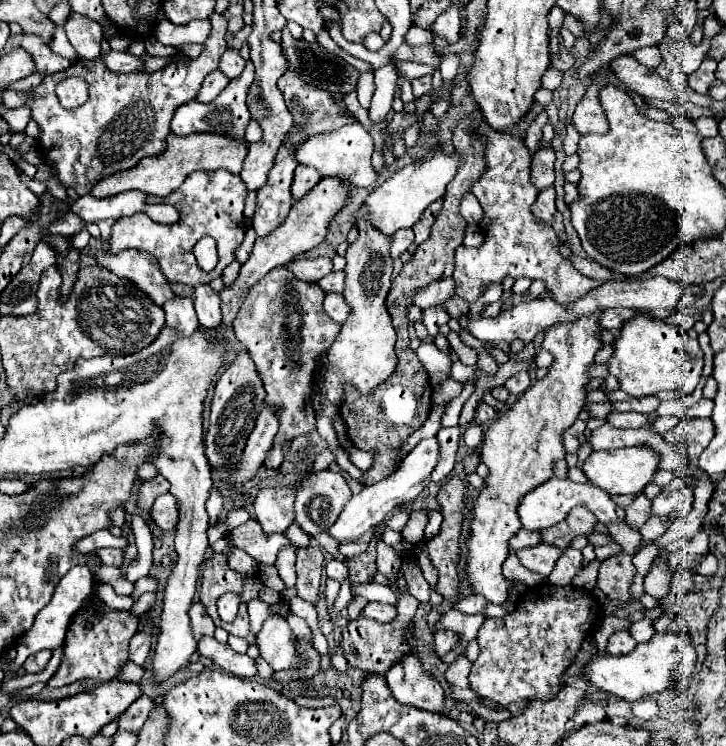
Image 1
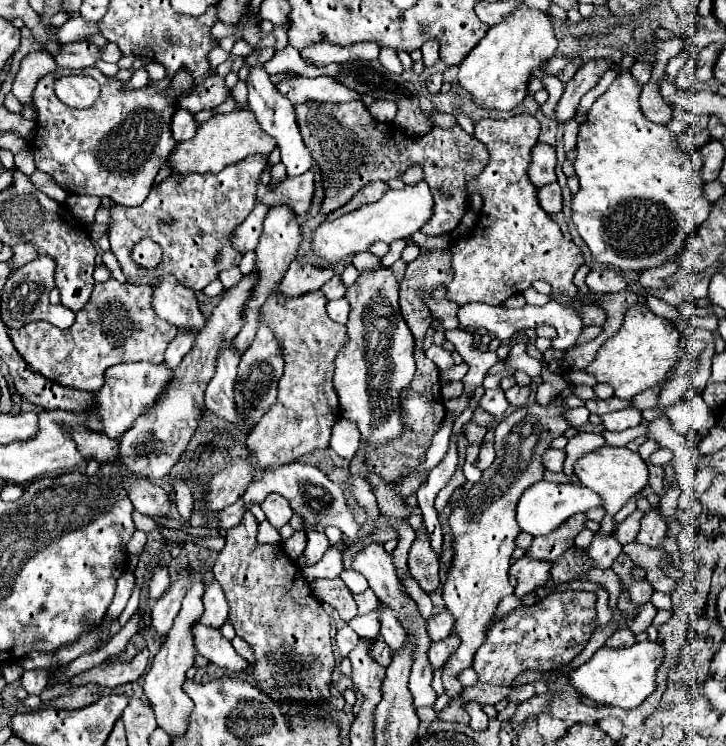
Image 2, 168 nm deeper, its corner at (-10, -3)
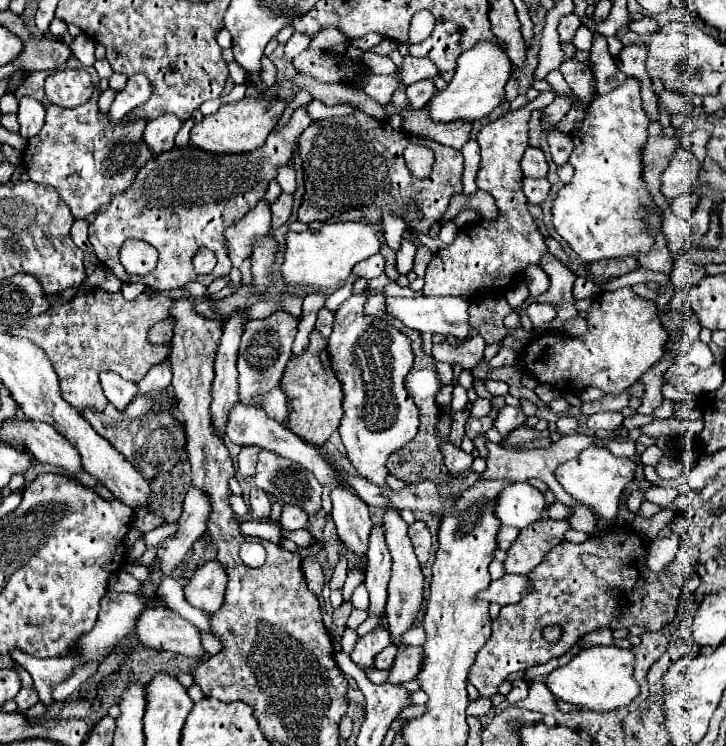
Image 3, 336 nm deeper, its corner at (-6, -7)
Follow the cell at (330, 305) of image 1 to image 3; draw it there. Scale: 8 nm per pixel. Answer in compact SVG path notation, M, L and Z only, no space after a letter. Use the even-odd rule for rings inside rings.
M326 307L320 309L318 321L316 321L316 329L318 329L324 337L330 337L332 327L334 327L334 311L332 311L332 309L326 309Z

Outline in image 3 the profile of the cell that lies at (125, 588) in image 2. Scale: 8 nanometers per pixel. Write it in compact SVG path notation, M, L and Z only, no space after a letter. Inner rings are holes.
M14 651L12 659L18 661L20 665L24 665L24 669L32 675L34 679L34 687L40 693L40 701L42 703L52 703L52 689L58 683L64 683L80 665L82 665L82 657L80 651L68 653L64 657L58 659L34 659L22 651Z

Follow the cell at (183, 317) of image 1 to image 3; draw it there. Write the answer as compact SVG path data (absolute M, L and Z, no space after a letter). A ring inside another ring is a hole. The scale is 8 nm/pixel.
M166 359L162 363L154 365L146 373L146 377L140 383L136 383L136 385L138 385L140 393L148 393L152 389L166 389L166 387L170 387L170 381L172 381L172 369L170 369L170 361Z

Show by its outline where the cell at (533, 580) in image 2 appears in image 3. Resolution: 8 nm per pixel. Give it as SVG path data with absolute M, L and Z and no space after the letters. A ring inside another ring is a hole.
M504 575L498 581L492 581L486 591L482 591L478 597L488 603L516 603L522 601L522 597L530 591L530 577L528 575Z

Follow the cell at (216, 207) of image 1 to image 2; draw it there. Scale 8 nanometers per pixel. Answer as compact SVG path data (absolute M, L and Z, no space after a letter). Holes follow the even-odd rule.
M250 155L238 165L230 165L220 173L172 173L162 183L154 185L148 197L138 207L120 207L110 209L110 249L116 255L122 273L132 283L148 283L154 277L174 275L182 285L202 291L212 283L222 269L236 267L242 259L228 241L228 235L236 225L240 225L256 203L256 189L260 175L268 167L268 155ZM142 237L152 237L162 245L164 261L158 269L146 271L130 261L130 251L134 243ZM222 255L222 267L218 267L216 257Z

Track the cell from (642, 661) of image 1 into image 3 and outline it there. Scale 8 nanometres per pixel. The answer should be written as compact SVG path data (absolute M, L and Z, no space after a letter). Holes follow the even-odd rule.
M618 647L582 649L568 665L554 669L546 679L548 689L562 701L590 711L614 711L628 707L638 695L640 685L634 681L634 653Z

